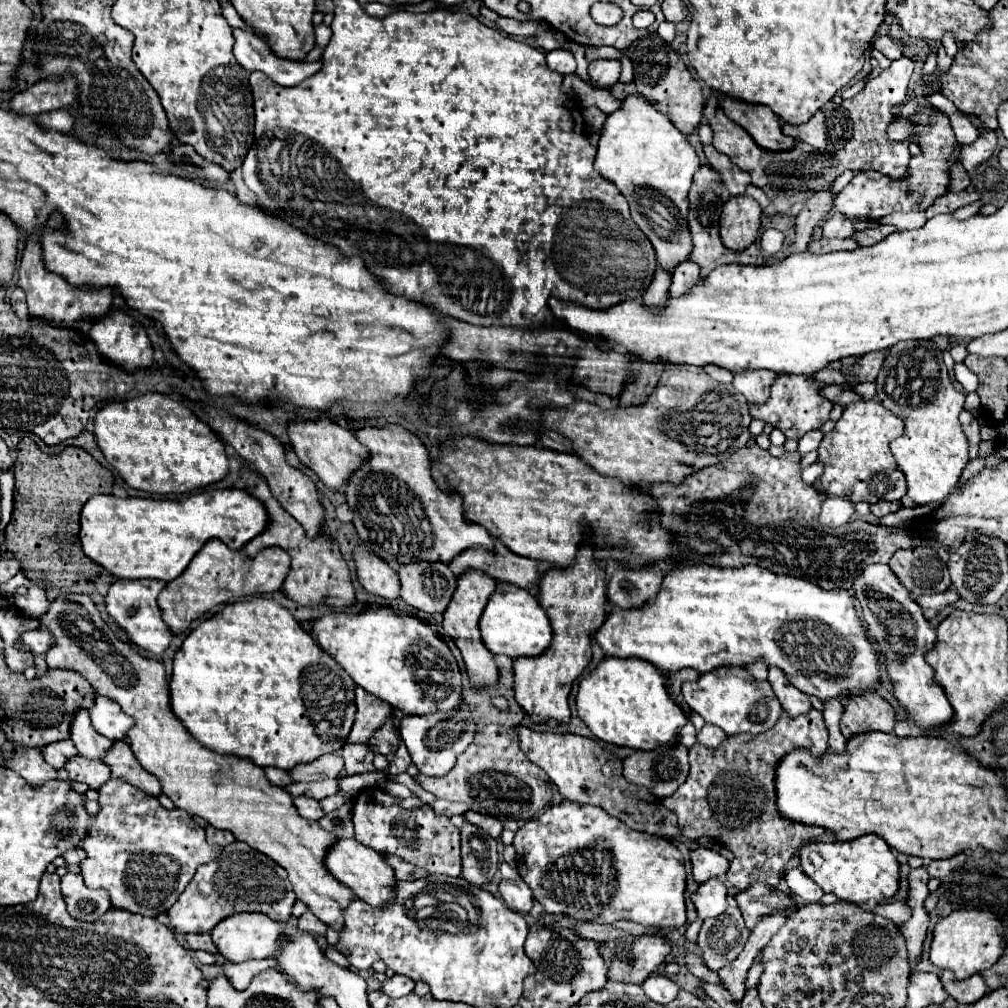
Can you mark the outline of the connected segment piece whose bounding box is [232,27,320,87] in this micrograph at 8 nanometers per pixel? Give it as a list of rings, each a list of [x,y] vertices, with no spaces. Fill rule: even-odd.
[[[232,29],[234,33],[234,59],[248,71],[262,71],[274,83],[284,87],[294,87],[302,83],[306,77],[314,75],[320,69],[320,61],[292,61],[278,57],[270,45],[252,31]]]

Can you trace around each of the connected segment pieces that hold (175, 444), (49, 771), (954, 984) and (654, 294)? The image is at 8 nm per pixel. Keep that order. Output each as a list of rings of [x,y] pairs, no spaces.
[[[146,393],[134,399],[110,401],[102,405],[94,417],[94,433],[106,461],[120,473],[120,477],[130,487],[140,491],[160,493],[160,495],[186,493],[216,483],[224,479],[228,473],[228,459],[220,437],[210,429],[210,425],[202,423],[190,407],[172,401],[168,395]]]
[[[32,747],[14,749],[4,765],[8,769],[14,769],[16,773],[20,773],[20,777],[30,785],[42,785],[42,783],[58,777],[56,769],[46,765],[40,749],[32,749]]]
[[[944,971],[940,979],[942,979],[946,993],[950,997],[954,997],[958,1003],[974,1003],[974,1001],[980,1001],[988,993],[988,987],[986,987],[982,975],[974,975],[966,981],[958,981],[958,979],[954,979],[952,973]]]
[[[658,267],[656,269],[650,287],[642,295],[644,303],[650,309],[658,309],[660,305],[666,305],[668,293],[670,293],[670,279],[672,279],[672,269],[666,269],[666,267]]]

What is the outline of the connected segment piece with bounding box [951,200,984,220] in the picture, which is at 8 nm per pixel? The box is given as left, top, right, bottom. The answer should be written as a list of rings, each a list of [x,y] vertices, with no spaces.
[[[979,200],[974,203],[969,204],[967,206],[957,209],[951,215],[952,215],[952,217],[954,217],[957,220],[965,220],[965,219],[968,219],[968,218],[976,215],[983,205],[984,205],[984,203]]]

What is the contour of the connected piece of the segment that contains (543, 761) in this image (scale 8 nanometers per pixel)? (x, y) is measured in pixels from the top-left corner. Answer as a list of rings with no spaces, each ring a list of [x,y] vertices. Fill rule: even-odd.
[[[514,727],[518,733],[518,743],[520,749],[540,765],[546,775],[552,779],[552,783],[558,787],[560,795],[570,801],[578,803],[590,803],[606,809],[610,815],[622,819],[626,825],[632,829],[644,831],[644,833],[654,833],[658,837],[672,839],[680,835],[676,815],[670,811],[670,817],[666,819],[666,809],[660,805],[660,801],[648,793],[648,789],[630,785],[622,777],[622,763],[614,755],[610,757],[594,739],[574,735],[574,733],[544,733],[544,731],[534,731],[530,727]],[[606,767],[610,767],[610,773],[606,775]]]

